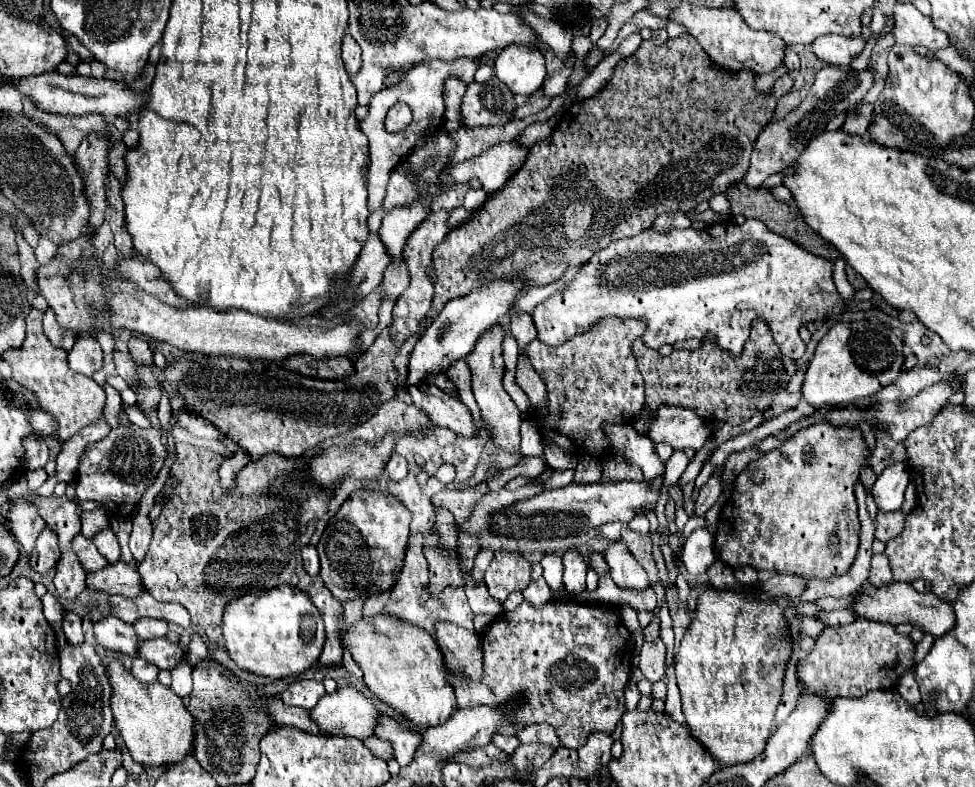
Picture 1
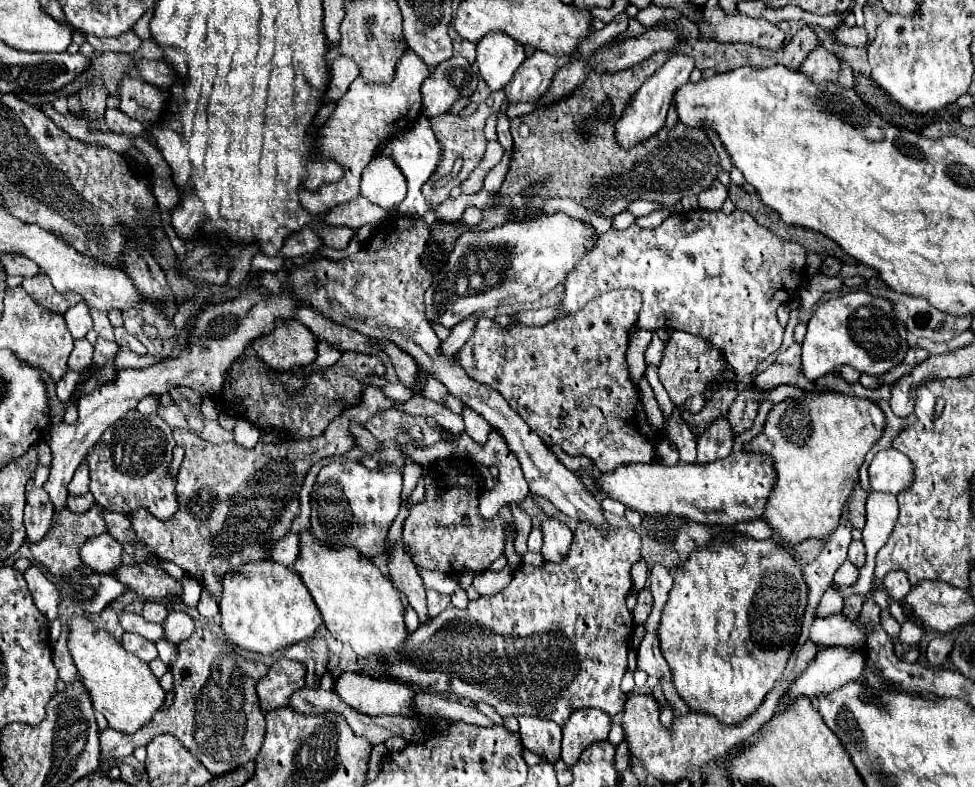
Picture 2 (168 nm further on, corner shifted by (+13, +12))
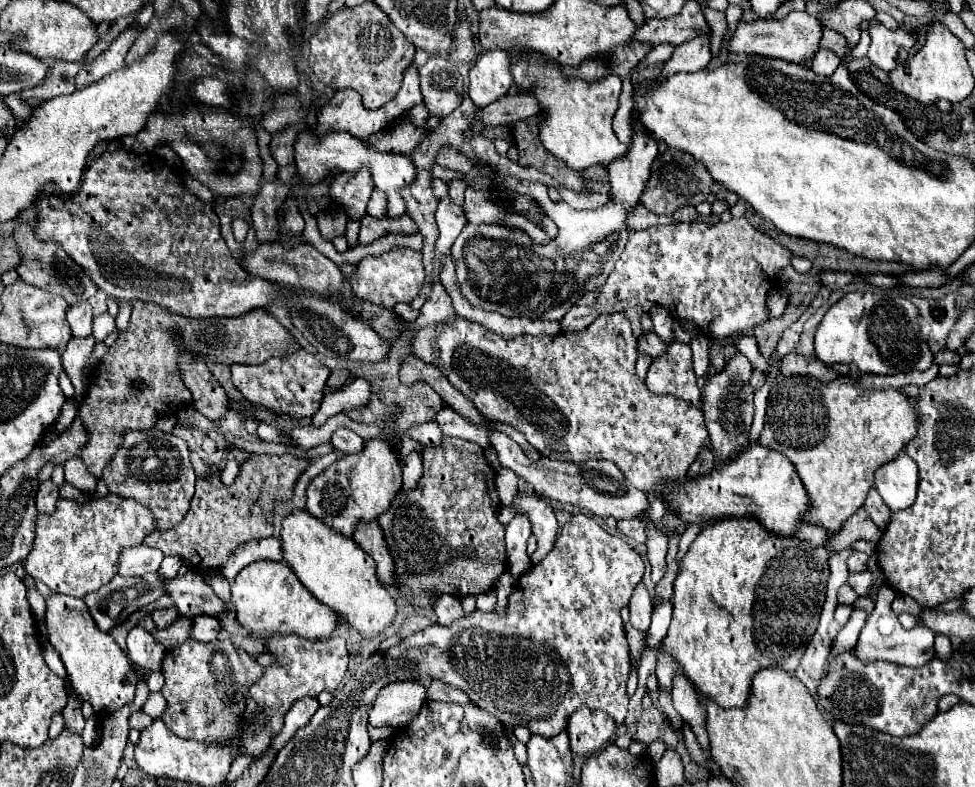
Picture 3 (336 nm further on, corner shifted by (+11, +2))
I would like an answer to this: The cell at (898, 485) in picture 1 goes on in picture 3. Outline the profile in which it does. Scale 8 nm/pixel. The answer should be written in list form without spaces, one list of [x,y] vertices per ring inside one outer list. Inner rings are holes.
[[[901,452],[875,472],[875,488],[891,512],[909,508],[917,494],[917,466],[913,458]]]

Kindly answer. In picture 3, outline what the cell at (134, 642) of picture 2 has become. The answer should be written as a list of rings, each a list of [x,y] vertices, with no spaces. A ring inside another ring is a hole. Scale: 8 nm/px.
[[[133,626],[127,636],[127,652],[131,662],[145,670],[161,670],[165,648],[153,638],[153,634],[141,626]]]

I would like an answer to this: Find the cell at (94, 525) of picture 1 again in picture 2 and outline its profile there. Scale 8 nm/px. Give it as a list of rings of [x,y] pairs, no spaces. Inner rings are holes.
[[[81,462],[67,488],[69,488],[69,496],[83,496],[85,492],[89,492],[89,468],[85,466],[85,462]]]

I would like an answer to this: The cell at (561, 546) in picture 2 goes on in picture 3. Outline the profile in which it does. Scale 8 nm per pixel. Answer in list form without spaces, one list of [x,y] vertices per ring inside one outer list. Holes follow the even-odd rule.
[[[517,492],[511,506],[499,510],[499,520],[506,526],[515,514],[525,514],[531,522],[533,534],[537,536],[537,550],[533,552],[533,564],[539,564],[555,544],[557,536],[557,518],[553,508],[535,492]]]

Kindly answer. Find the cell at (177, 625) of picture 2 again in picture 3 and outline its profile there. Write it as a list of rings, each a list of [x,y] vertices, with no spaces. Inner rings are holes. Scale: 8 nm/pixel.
[[[199,616],[193,618],[195,626],[193,626],[193,638],[201,640],[201,642],[213,642],[217,640],[219,632],[223,630],[221,620],[217,616]]]

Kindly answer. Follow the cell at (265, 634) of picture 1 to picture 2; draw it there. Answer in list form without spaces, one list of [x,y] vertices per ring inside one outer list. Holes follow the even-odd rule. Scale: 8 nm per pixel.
[[[257,562],[257,564],[245,564],[237,570],[237,574],[233,578],[223,580],[223,594],[219,598],[219,610],[221,610],[221,630],[227,636],[229,642],[237,644],[239,648],[257,652],[257,654],[277,654],[301,640],[311,638],[317,628],[321,626],[321,616],[317,612],[317,606],[313,604],[309,590],[305,588],[305,584],[301,584],[301,578],[297,576],[297,572],[293,572],[287,566],[281,566],[277,562]]]

